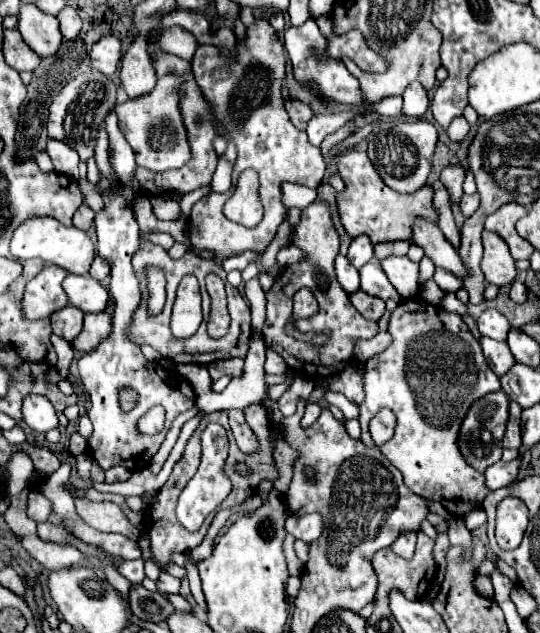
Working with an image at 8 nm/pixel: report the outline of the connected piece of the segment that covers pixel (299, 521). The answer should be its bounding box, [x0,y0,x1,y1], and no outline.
[286,512,324,544]

